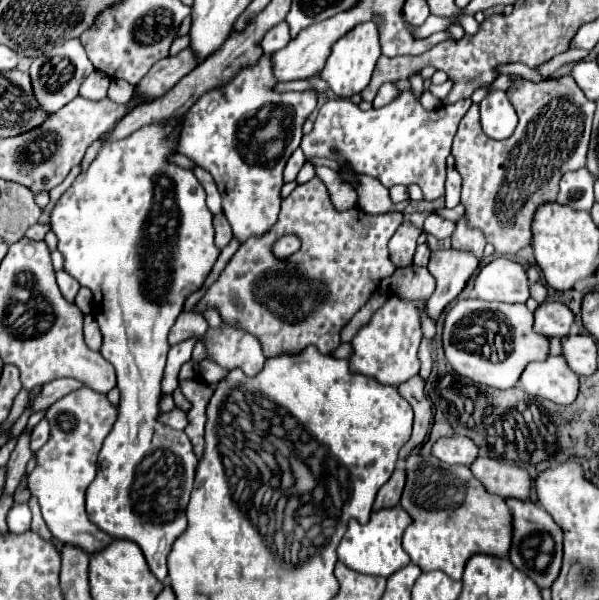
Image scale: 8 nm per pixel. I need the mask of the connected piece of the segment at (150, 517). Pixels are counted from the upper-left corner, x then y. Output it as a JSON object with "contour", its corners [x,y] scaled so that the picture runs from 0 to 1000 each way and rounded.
{"contour":[[[304,197],[290,198],[282,202],[279,208],[249,208],[242,215],[232,215],[225,218],[222,225],[215,225],[212,232],[202,232],[202,235],[189,235],[189,242],[175,242],[165,258],[159,262],[159,268],[149,275],[149,282],[142,288],[135,288],[122,308],[105,322],[105,328],[95,335],[95,342],[88,345],[88,358],[85,358],[85,382],[88,388],[95,392],[98,398],[98,408],[95,415],[105,422],[109,428],[109,452],[125,462],[139,478],[149,478],[152,488],[155,488],[155,528],[159,535],[165,538],[169,545],[169,555],[172,555],[172,578],[169,578],[169,592],[192,612],[195,618],[195,645],[202,652],[202,672],[199,672],[199,695],[185,715],[185,722],[179,725],[175,738],[172,738],[172,748],[165,755],[165,782],[162,782],[162,795],[155,798],[155,805],[149,808],[145,815],[145,858],[149,858],[149,868],[159,872],[169,885],[182,888],[185,895],[192,898],[212,898],[212,902],[222,902],[235,912],[255,958],[265,965],[265,968],[275,968],[279,962],[279,925],[285,918],[285,908],[289,902],[309,885],[312,878],[312,865],[306,862],[306,845],[312,845],[316,838],[316,822],[322,815],[322,795],[326,795],[326,775],[329,775],[329,762],[322,755],[322,742],[316,735],[316,728],[309,728],[306,718],[289,718],[282,712],[275,712],[272,705],[262,702],[262,692],[265,692],[265,678],[262,678],[262,668],[265,668],[265,658],[269,658],[269,628],[272,628],[272,612],[275,612],[275,598],[279,598],[279,585],[282,585],[282,572],[279,572],[279,555],[285,548],[285,542],[292,538],[295,525],[306,518],[306,502],[326,488],[346,455],[352,452],[362,425],[366,425],[366,415],[359,412],[356,405],[356,372],[352,372],[352,352],[346,348],[344,342],[344,322],[336,312],[336,305],[326,298],[322,285],[319,282],[285,282],[285,275],[275,268],[279,258],[295,255],[295,238],[299,230],[292,235],[279,233],[279,228],[292,218],[292,212],[299,208]]]}

